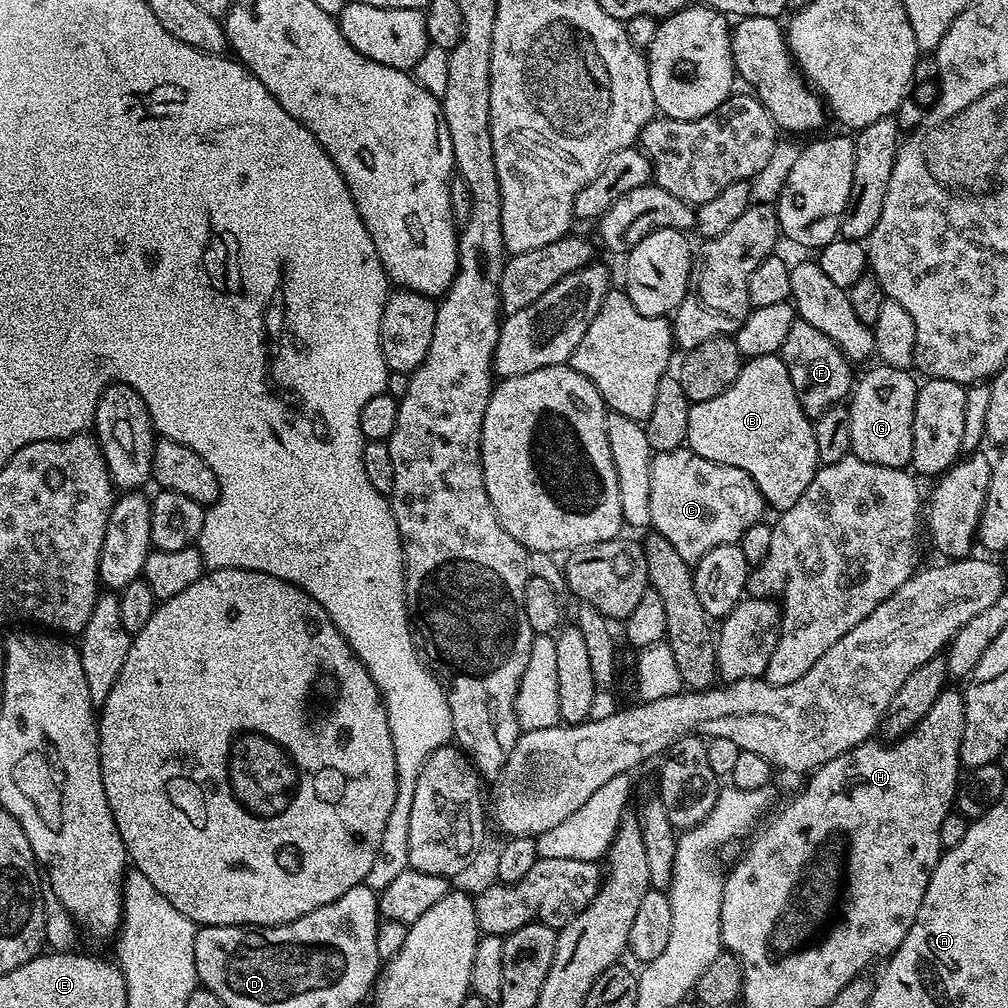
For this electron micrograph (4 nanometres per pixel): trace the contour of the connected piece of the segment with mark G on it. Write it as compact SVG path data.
M881 363L855 381L847 405L850 414L851 455L862 462L907 469L914 450L914 402L918 380L911 371Z

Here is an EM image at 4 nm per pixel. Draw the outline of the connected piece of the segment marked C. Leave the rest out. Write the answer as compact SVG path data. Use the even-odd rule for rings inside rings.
M687 446L653 455L650 466L651 527L662 538L666 538L684 560L701 560L703 556L710 554L710 550L714 550L714 546L739 544L742 534L750 530L750 526L765 519L764 512L766 513L764 495L758 490L754 478L746 474L746 470L738 470L738 466L710 462Z

